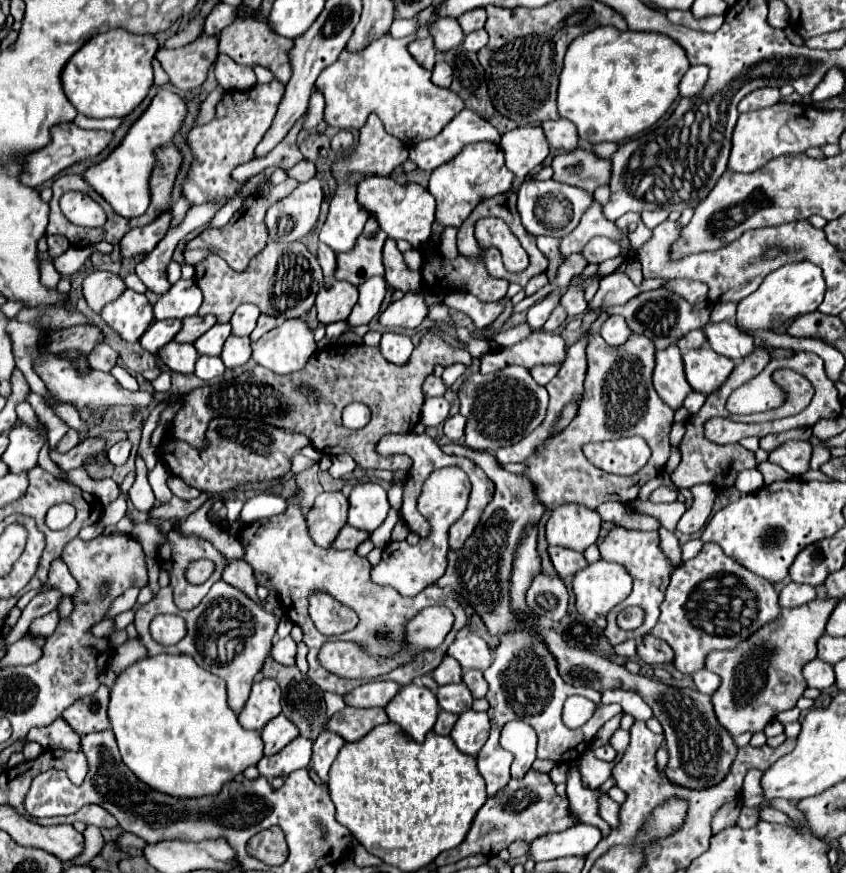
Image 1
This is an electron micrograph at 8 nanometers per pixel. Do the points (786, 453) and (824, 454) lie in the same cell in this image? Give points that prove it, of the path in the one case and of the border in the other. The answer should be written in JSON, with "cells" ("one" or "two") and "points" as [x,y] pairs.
{"cells":"two","points":[[809,441],[813,447],[812,458],[810,461],[810,469]]}

